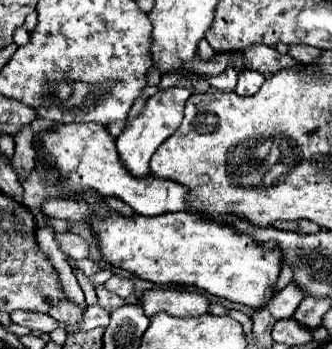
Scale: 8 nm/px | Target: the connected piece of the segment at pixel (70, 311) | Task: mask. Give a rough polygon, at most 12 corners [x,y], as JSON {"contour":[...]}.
{"contour":[[60,301],[48,311],[64,323],[80,321],[82,307],[74,301]]}

